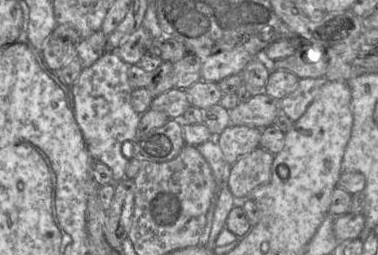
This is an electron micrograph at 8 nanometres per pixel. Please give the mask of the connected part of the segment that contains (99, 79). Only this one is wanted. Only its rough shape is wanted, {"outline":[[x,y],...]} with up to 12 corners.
{"outline":[[106,51],[71,86],[93,161],[113,184],[139,139],[129,64]]}

